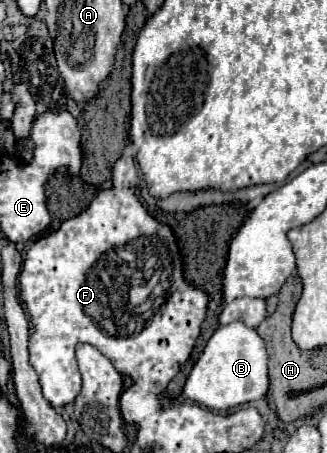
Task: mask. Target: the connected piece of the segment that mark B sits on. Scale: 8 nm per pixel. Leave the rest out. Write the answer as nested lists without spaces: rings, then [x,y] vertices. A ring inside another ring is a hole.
[[[233,321],[225,327],[219,327],[211,335],[201,357],[193,365],[191,375],[187,377],[183,393],[187,399],[213,411],[229,411],[237,405],[265,397],[267,387],[267,351],[263,339],[255,329],[241,321]]]

